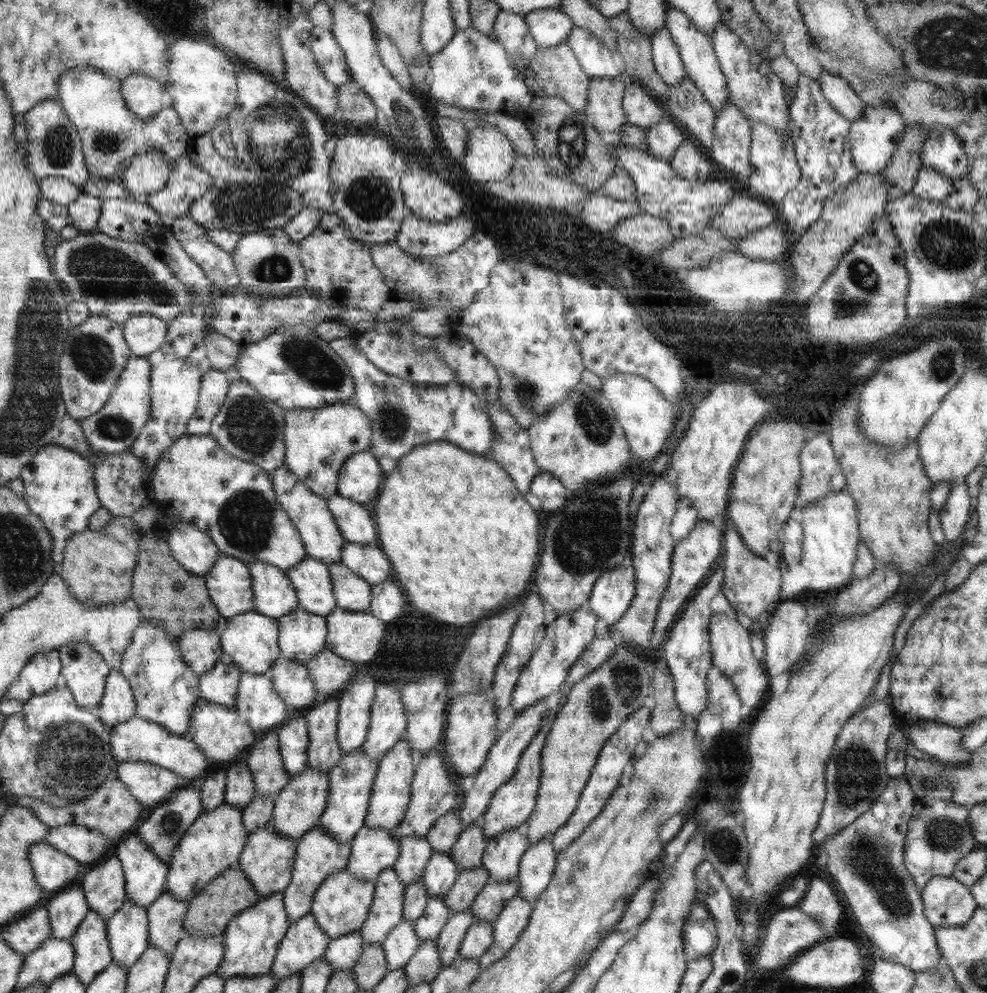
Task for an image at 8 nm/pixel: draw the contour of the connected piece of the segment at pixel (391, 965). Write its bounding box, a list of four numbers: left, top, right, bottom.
[381,920,420,970]

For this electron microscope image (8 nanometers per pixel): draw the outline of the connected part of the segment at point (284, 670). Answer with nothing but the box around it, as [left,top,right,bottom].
[268,656,318,712]

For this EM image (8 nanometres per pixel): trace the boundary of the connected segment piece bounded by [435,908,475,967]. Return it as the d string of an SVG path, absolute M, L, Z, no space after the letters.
M471 908L452 913L448 922L442 927L438 938L435 940L440 953L440 960L443 966L452 964L452 961L459 956L459 946L464 940L466 931L475 922L474 912Z

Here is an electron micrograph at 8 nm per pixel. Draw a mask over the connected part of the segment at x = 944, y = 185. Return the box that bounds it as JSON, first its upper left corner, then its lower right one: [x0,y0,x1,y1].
[911,168,954,201]

